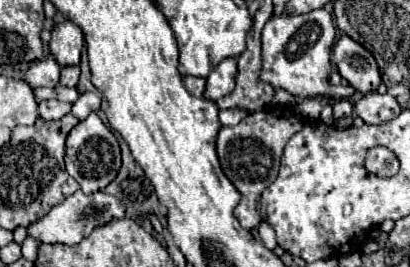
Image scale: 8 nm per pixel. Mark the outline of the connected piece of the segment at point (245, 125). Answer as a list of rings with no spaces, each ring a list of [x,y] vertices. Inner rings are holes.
[[[282,108],[268,110],[268,112],[252,112],[236,126],[222,126],[218,132],[218,158],[222,164],[224,174],[232,180],[232,184],[242,194],[242,200],[234,208],[234,216],[238,218],[240,226],[246,230],[254,230],[260,226],[260,194],[262,190],[274,182],[278,176],[280,156],[284,152],[286,142],[302,130],[302,120],[294,112],[286,112]]]

